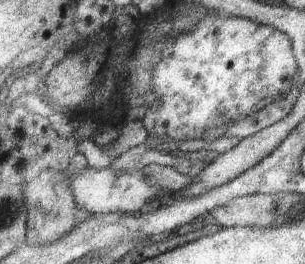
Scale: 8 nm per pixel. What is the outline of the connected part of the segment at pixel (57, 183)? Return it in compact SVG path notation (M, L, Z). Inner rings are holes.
M54 169L42 171L23 189L28 207L27 244L46 246L67 237L79 224L77 210L79 205L72 192L72 181L64 172Z

